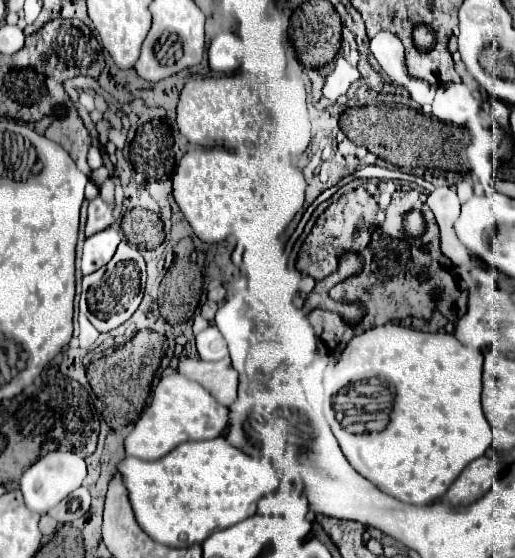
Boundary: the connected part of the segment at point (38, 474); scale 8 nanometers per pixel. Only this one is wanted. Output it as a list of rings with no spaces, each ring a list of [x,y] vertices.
[[[50,451],[44,457],[40,457],[32,467],[28,467],[20,477],[20,491],[24,495],[24,501],[30,511],[34,513],[48,513],[56,503],[66,499],[74,489],[82,485],[86,477],[86,463],[76,453],[62,453],[62,451]]]

